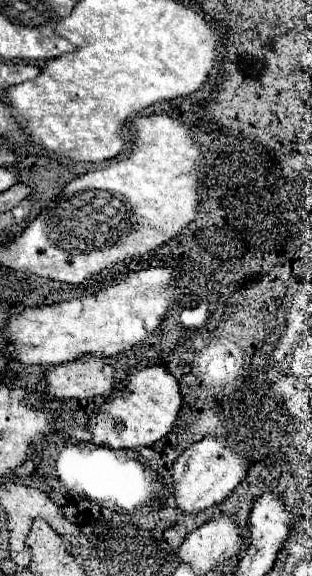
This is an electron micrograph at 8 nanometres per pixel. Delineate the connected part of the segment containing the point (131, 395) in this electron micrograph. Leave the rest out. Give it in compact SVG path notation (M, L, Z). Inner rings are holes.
M138 367L128 375L126 387L122 387L112 399L100 405L96 417L92 417L92 441L110 449L138 449L152 447L166 437L182 409L182 395L178 381L162 367Z

